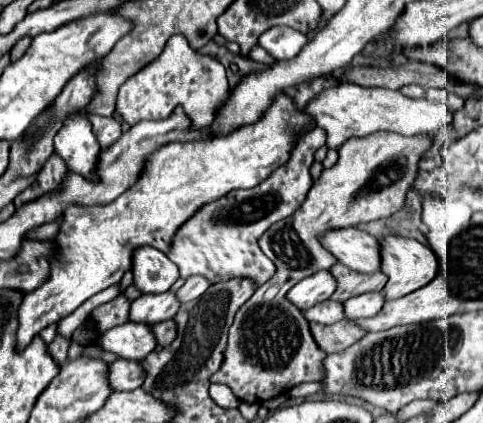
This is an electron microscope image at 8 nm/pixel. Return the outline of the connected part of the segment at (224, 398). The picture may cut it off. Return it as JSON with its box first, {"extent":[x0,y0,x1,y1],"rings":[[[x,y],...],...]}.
{"extent":[209,383,241,407],"rings":[[[213,383],[211,389],[209,389],[209,393],[211,393],[211,399],[213,399],[217,405],[221,405],[221,407],[239,407],[239,403],[241,403],[241,401],[229,391],[229,387],[225,387],[225,385]]]}

